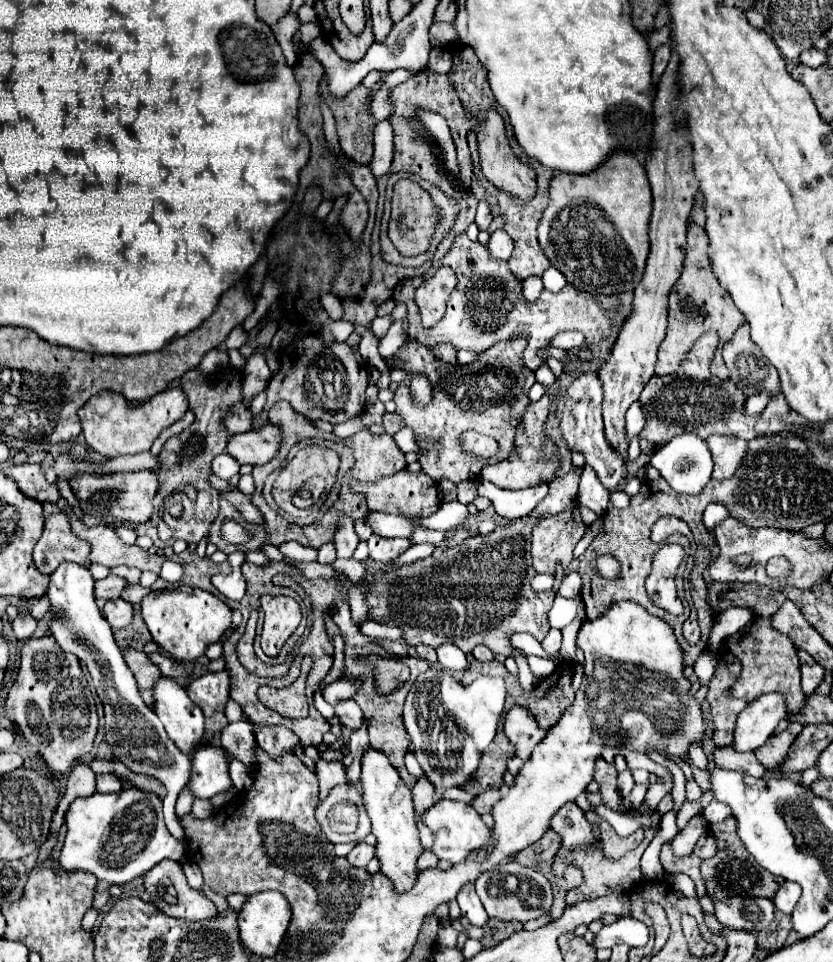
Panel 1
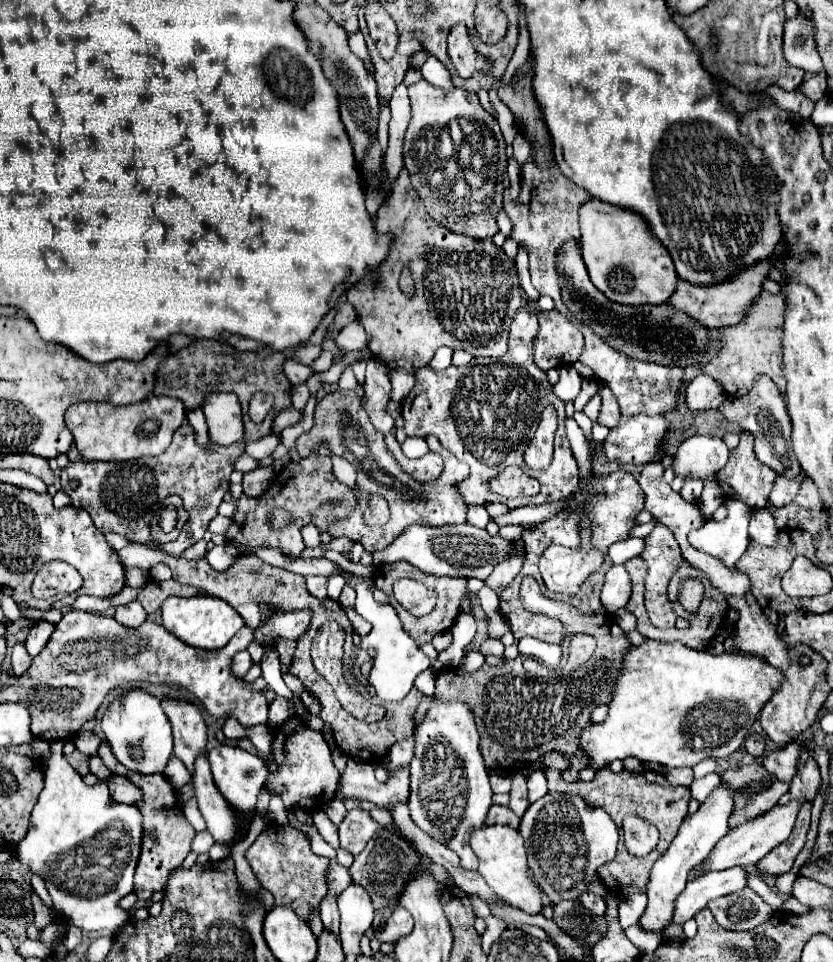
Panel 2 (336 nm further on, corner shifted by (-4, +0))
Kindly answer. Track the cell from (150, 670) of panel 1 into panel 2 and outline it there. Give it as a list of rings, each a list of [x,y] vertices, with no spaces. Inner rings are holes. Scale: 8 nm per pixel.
[[[162,700],[162,708],[172,724],[174,754],[194,774],[194,762],[206,752],[206,724],[198,706],[182,700]]]

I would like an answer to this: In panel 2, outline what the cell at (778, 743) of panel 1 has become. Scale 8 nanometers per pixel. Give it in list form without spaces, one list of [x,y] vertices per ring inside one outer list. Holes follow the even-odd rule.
[[[750,734],[744,742],[744,748],[750,756],[760,758],[764,754],[764,736],[762,734]]]

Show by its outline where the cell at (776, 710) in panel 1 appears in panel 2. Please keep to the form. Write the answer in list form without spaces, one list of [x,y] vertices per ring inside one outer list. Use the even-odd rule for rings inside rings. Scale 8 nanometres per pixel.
[[[720,784],[710,794],[706,804],[702,804],[696,814],[692,814],[688,820],[684,820],[678,836],[672,840],[666,854],[662,854],[650,870],[650,880],[646,884],[648,906],[638,920],[642,930],[662,934],[668,928],[668,924],[672,922],[676,896],[684,890],[684,886],[688,882],[688,872],[696,864],[700,864],[700,860],[704,860],[704,856],[708,856],[708,852],[712,850],[712,844],[716,844],[716,840],[720,840],[720,836],[724,836],[728,832],[728,816],[730,814],[732,814],[732,790],[724,784]]]

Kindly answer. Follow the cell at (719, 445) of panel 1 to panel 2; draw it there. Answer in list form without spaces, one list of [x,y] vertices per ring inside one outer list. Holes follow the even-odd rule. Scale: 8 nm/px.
[[[742,432],[738,448],[730,454],[728,464],[718,474],[724,496],[742,500],[752,510],[760,510],[766,504],[774,480],[776,472],[762,464],[754,454],[754,436]]]

